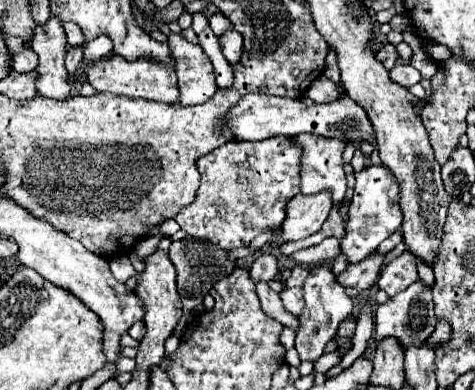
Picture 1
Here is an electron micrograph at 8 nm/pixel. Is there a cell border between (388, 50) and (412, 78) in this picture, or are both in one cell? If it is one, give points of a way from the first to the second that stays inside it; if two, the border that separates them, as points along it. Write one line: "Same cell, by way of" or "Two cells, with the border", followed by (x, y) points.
Two cells, with the border (389, 71), (398, 62), (400, 62)

